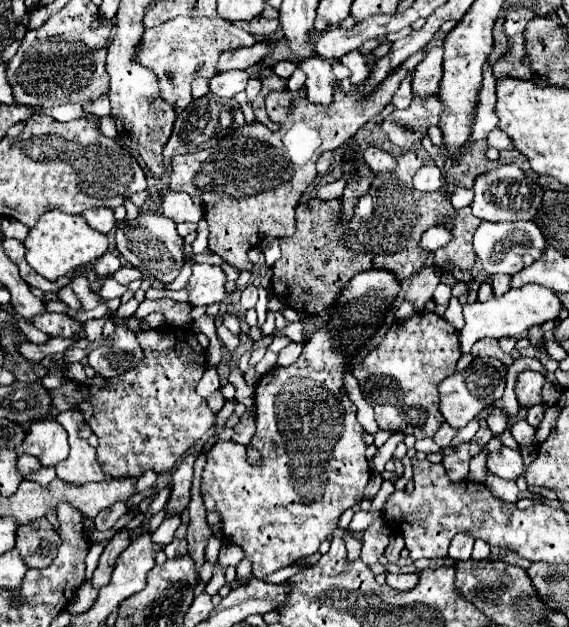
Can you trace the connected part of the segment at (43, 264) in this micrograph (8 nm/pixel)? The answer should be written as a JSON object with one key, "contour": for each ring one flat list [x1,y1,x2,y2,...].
{"contour":[[48,210,38,218,36,226,28,230,24,246,26,246,28,264,40,276,54,282,60,276,66,276,68,272,72,272,76,266,100,258,108,250,108,238,92,230,82,216,64,214,60,210]]}

